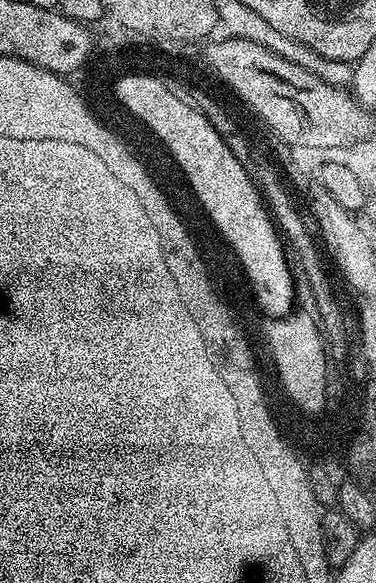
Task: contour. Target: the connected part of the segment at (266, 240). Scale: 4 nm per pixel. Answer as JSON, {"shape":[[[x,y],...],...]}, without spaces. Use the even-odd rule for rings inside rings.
{"shape":[[[136,74],[128,76],[120,84],[119,93],[132,112],[144,116],[144,121],[156,128],[158,136],[168,140],[178,161],[184,164],[188,176],[192,176],[192,184],[196,184],[200,200],[208,204],[208,212],[216,216],[216,224],[224,228],[224,236],[236,244],[236,252],[240,252],[240,260],[244,260],[244,268],[248,268],[248,277],[252,280],[251,291],[254,296],[256,294],[255,303],[259,311],[270,317],[287,316],[293,311],[297,299],[297,283],[288,262],[285,241],[259,189],[207,117],[184,96],[185,101],[175,96],[163,82],[156,74]]]}

